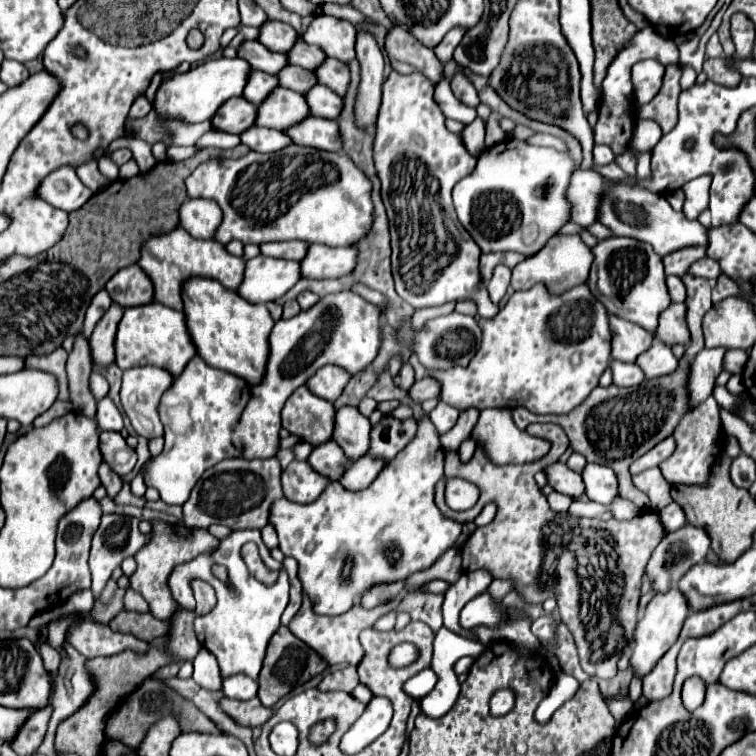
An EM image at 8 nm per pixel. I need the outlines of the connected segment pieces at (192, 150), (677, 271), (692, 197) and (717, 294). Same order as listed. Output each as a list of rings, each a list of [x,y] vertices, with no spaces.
[[[169,146],[167,148],[167,156],[171,160],[185,160],[185,158],[195,156],[197,152],[201,152],[201,148],[195,148],[195,146]]]
[[[689,246],[685,250],[677,250],[677,252],[673,252],[673,254],[669,254],[669,256],[663,258],[663,262],[665,262],[665,274],[681,276],[681,274],[685,274],[689,270],[689,266],[693,262],[697,262],[697,260],[701,260],[705,256],[707,256],[707,252],[701,246]]]
[[[705,174],[705,176],[699,176],[691,182],[687,182],[683,186],[683,192],[685,192],[685,206],[683,206],[683,212],[689,214],[689,218],[697,218],[709,204],[709,186],[711,186],[711,176]]]
[[[721,274],[721,276],[717,278],[715,288],[713,288],[713,302],[719,302],[719,300],[723,300],[723,298],[727,298],[727,296],[735,296],[737,292],[739,292],[737,284],[735,284],[731,278],[727,278],[725,274]]]

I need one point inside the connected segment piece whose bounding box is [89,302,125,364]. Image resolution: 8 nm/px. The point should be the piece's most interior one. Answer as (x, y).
(102, 342)

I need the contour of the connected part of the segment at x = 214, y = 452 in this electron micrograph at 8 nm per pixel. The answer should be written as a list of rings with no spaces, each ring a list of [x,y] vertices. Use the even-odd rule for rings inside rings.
[[[195,356],[181,376],[175,378],[173,386],[165,392],[159,416],[165,426],[165,448],[159,456],[149,458],[143,468],[143,480],[147,488],[157,488],[161,500],[167,504],[185,504],[197,478],[201,474],[219,464],[225,458],[235,458],[237,448],[231,442],[231,434],[235,424],[239,422],[247,402],[251,398],[251,386],[225,370],[211,368],[203,358]],[[183,414],[191,418],[187,430],[183,430]]]

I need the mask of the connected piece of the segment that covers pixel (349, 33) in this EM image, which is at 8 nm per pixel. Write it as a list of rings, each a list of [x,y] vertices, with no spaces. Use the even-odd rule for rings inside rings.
[[[319,14],[307,26],[303,40],[321,46],[331,58],[355,58],[355,34],[357,30],[351,22]]]

